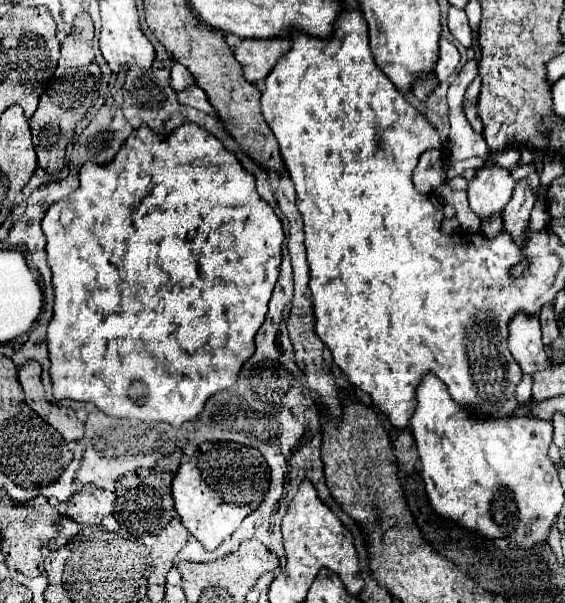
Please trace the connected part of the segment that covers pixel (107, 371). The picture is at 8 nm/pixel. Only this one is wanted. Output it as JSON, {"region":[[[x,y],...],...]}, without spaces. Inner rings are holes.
{"region":[[[184,123],[168,135],[152,133],[142,125],[132,131],[118,155],[108,165],[86,163],[80,169],[80,187],[66,199],[54,203],[42,219],[42,231],[48,239],[46,253],[52,269],[52,285],[56,293],[54,317],[48,325],[48,351],[50,351],[50,377],[56,401],[92,401],[100,411],[110,417],[128,417],[140,421],[164,421],[180,427],[202,413],[204,403],[214,393],[234,385],[240,367],[254,353],[254,335],[264,323],[268,301],[276,285],[282,263],[282,223],[274,209],[258,195],[254,175],[248,173],[238,157],[224,149],[224,145],[206,129],[196,123]]]}

